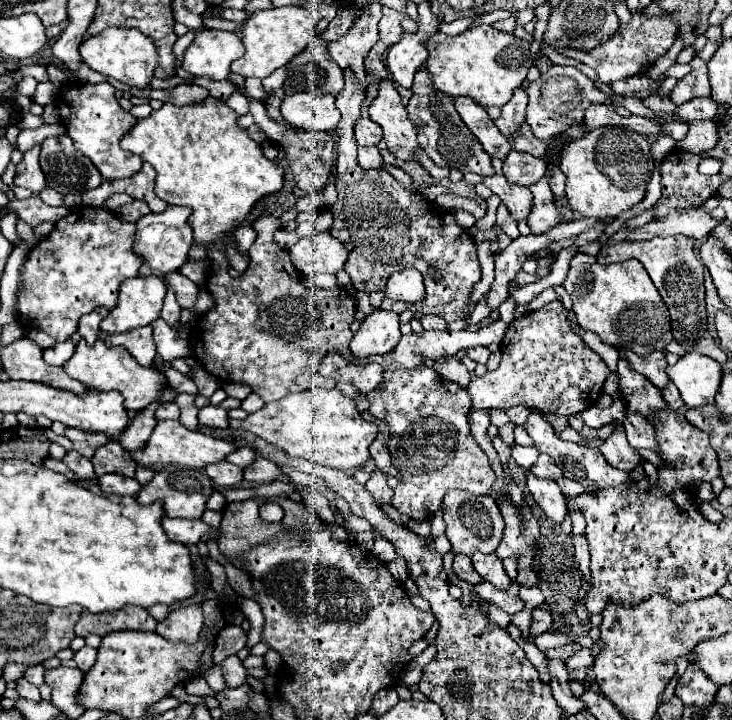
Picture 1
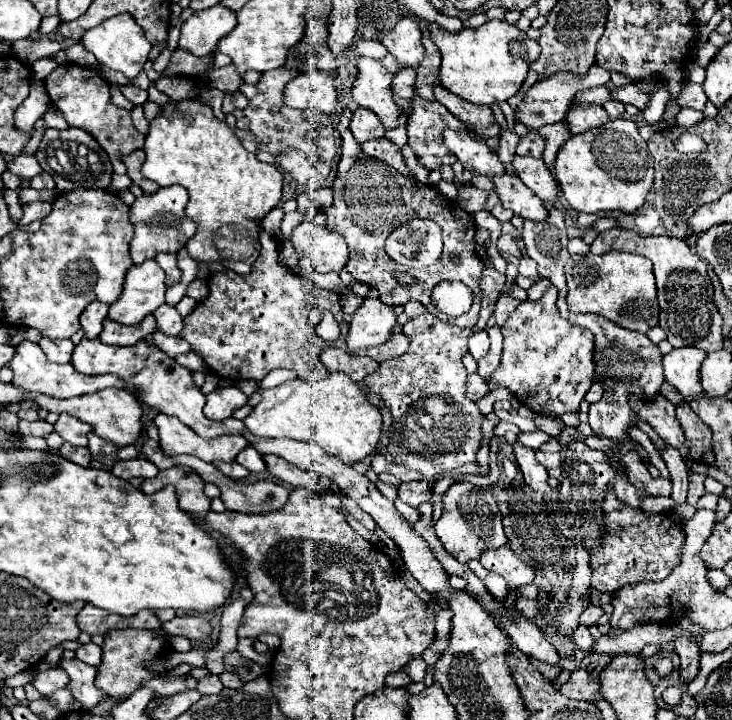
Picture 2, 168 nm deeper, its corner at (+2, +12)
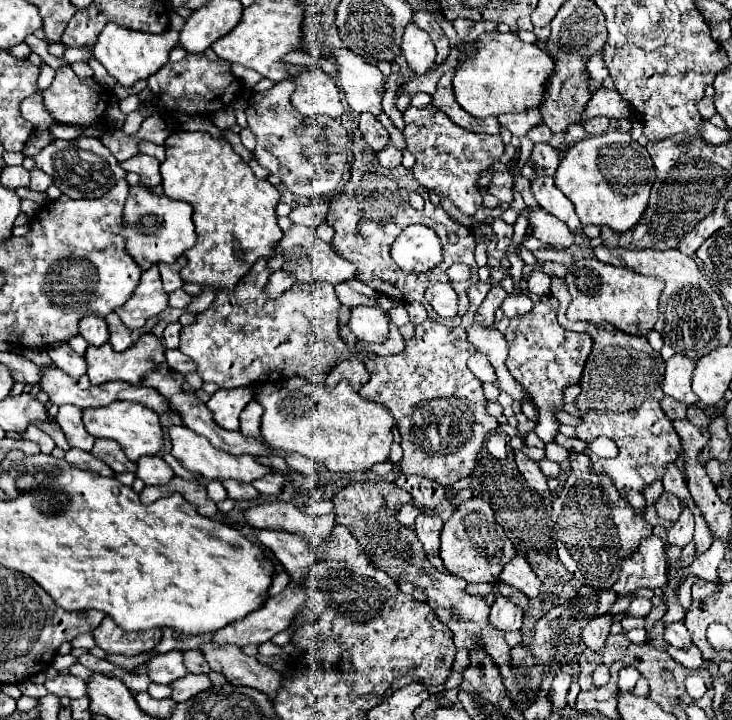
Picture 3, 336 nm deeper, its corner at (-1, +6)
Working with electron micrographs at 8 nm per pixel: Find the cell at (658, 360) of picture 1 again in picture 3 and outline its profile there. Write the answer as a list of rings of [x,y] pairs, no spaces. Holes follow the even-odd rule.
[[[551,276],[551,294],[559,300],[559,324],[569,331],[587,333],[593,339],[593,349],[581,378],[581,396],[575,402],[575,406],[583,412],[583,424],[577,428],[577,438],[593,442],[599,436],[607,436],[619,448],[615,458],[599,458],[591,452],[591,448],[585,448],[583,452],[593,458],[593,466],[597,470],[607,472],[619,494],[635,506],[635,510],[645,510],[643,488],[657,478],[661,480],[665,466],[675,462],[681,452],[679,436],[659,404],[663,398],[661,384],[665,360],[649,346],[645,336],[631,336],[607,322],[567,320],[565,312],[571,300],[565,278]]]

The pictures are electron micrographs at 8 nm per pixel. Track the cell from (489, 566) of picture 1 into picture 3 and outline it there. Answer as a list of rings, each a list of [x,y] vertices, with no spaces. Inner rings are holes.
[[[515,556],[511,562],[505,564],[505,568],[499,574],[499,582],[505,582],[521,590],[529,598],[535,598],[541,586],[541,580],[537,578],[537,574],[531,570],[529,562],[523,556]]]

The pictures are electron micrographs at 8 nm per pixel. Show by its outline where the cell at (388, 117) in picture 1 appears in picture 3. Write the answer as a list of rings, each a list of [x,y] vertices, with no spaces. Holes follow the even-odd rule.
[[[329,48],[339,68],[339,88],[355,112],[383,114],[383,74],[375,64],[367,64],[359,54],[341,48]]]

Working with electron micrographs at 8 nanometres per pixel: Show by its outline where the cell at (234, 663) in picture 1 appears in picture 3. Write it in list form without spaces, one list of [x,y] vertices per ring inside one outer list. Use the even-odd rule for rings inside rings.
[[[185,650],[183,654],[185,654],[185,666],[189,672],[193,672],[193,674],[199,674],[199,672],[209,674],[211,672],[207,660],[203,658],[203,654],[199,650]]]

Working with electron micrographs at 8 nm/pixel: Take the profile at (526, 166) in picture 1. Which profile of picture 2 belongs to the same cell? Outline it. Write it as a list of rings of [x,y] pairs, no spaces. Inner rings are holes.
[[[514,158],[514,168],[518,172],[518,178],[544,202],[554,204],[558,200],[558,186],[548,168],[544,166],[542,158]]]

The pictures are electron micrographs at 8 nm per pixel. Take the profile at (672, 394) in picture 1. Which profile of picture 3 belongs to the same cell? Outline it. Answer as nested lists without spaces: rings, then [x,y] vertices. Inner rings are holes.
[[[665,396],[665,398],[661,400],[661,408],[663,408],[663,412],[667,414],[667,418],[671,418],[671,420],[683,418],[683,416],[685,416],[685,410],[687,410],[687,406],[685,406],[683,402],[677,402],[675,398],[669,398],[669,396]]]

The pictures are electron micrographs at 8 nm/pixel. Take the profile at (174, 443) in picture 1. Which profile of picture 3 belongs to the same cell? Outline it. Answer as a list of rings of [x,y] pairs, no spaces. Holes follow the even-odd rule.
[[[169,426],[169,438],[171,438],[171,454],[181,462],[183,468],[195,472],[195,474],[201,474],[209,480],[221,480],[221,478],[235,478],[235,480],[241,480],[241,482],[253,482],[255,478],[261,478],[265,474],[269,474],[271,470],[267,470],[267,466],[259,464],[253,456],[235,456],[235,454],[229,454],[229,452],[223,452],[215,446],[211,446],[211,442],[183,426]]]

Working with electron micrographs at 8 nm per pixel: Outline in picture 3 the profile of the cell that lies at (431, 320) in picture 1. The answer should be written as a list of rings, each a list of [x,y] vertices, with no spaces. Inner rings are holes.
[[[495,280],[477,282],[469,288],[469,310],[463,314],[463,322],[457,328],[425,320],[415,328],[415,336],[405,342],[403,352],[365,362],[371,380],[359,394],[391,410],[401,432],[403,458],[399,470],[403,474],[425,476],[441,486],[449,486],[471,474],[477,454],[499,426],[499,422],[485,412],[481,382],[467,368],[467,360],[475,352],[475,346],[467,340],[465,330],[473,324],[477,308],[493,284]]]

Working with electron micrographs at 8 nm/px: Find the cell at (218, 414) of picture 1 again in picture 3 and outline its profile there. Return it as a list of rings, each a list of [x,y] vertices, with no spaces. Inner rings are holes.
[[[251,386],[239,390],[217,390],[207,408],[213,414],[213,420],[225,430],[239,430],[239,414],[253,400],[255,390]]]

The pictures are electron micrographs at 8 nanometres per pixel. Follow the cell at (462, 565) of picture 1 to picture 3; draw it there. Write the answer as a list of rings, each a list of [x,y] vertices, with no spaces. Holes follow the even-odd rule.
[[[493,582],[493,596],[495,596],[495,602],[491,606],[491,616],[489,616],[491,626],[495,626],[503,632],[505,630],[519,630],[523,624],[523,610],[499,592],[497,582]]]

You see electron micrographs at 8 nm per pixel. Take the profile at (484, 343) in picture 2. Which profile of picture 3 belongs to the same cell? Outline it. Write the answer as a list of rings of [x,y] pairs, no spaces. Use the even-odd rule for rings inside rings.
[[[479,350],[469,358],[469,370],[481,382],[495,382],[495,372],[493,372],[493,366],[489,362],[489,356],[483,354],[483,352],[479,352]]]

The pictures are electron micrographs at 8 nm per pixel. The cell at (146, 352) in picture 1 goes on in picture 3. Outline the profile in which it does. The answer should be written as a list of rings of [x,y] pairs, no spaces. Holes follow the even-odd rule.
[[[115,312],[109,314],[109,316],[105,318],[105,322],[107,322],[109,334],[111,334],[109,344],[111,344],[117,352],[123,352],[123,350],[131,348],[131,346],[137,342],[137,338],[139,338],[141,334],[151,332],[151,328],[157,324],[157,318],[151,318],[151,320],[147,322],[147,326],[143,326],[143,328],[139,328],[139,330],[129,330],[129,328],[125,328],[123,322],[119,320],[119,316],[117,316]]]

